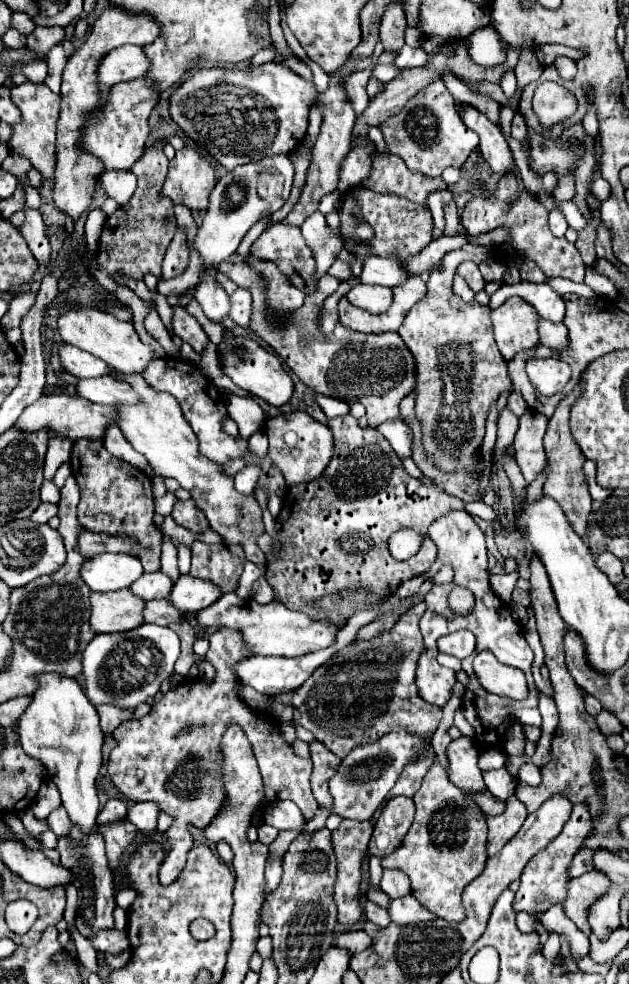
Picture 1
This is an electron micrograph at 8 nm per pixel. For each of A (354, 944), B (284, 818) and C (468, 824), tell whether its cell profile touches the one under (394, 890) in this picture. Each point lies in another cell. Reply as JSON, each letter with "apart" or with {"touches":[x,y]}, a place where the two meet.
{"A":"apart","B":"apart","C":{"touches":[403,872]}}

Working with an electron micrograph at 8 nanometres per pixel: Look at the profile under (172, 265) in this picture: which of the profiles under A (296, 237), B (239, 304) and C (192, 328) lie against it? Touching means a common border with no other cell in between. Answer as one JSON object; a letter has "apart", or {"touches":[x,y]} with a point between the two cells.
{"A":"apart","B":"apart","C":"apart"}

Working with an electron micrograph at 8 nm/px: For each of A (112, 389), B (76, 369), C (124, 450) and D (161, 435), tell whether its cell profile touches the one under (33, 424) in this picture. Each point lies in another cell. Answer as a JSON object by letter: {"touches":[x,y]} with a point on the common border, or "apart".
{"A":{"touches":[93,402]},"B":"apart","C":{"touches":[106,428]},"D":{"touches":[117,413]}}

